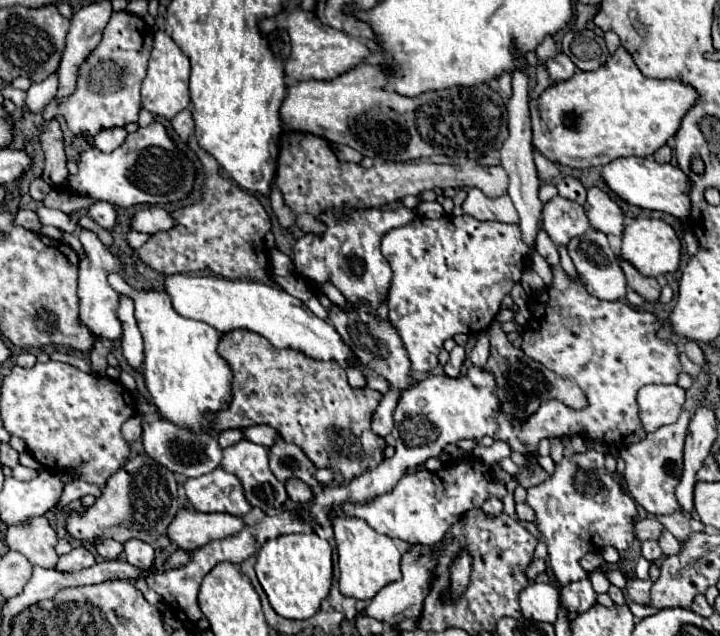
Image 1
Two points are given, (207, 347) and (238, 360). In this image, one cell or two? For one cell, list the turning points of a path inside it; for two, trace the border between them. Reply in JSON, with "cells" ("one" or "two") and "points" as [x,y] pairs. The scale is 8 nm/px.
{"cells":"two","points":[[223,334],[221,336],[220,344],[218,345],[218,353],[220,353],[220,355],[228,362],[228,365],[232,368],[233,379],[229,397]]}

